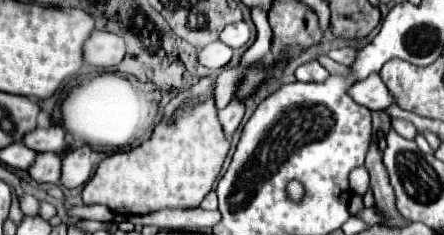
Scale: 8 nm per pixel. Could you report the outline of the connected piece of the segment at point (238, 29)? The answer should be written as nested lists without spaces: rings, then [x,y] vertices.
[[[239,21],[239,23],[233,23],[233,25],[227,25],[221,33],[221,41],[225,45],[229,45],[231,49],[239,49],[239,47],[245,47],[247,41],[251,37],[251,29],[245,21]]]

